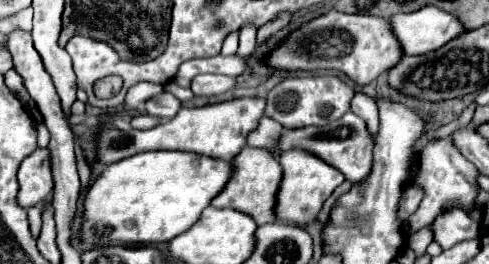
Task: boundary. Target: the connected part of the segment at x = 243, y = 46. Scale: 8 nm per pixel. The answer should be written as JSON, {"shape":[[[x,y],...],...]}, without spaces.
{"shape":[[[245,24],[239,32],[239,50],[237,56],[249,56],[255,48],[255,36],[257,36],[257,26],[255,24]]]}

